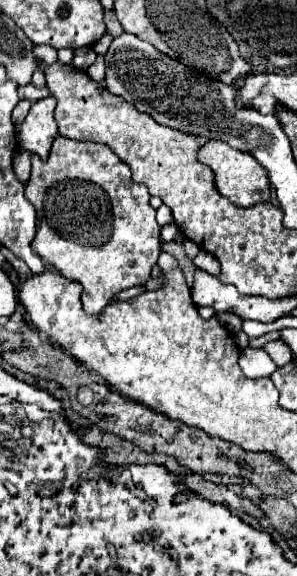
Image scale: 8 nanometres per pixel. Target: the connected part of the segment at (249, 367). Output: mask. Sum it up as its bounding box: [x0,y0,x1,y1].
[240,347,276,379]

